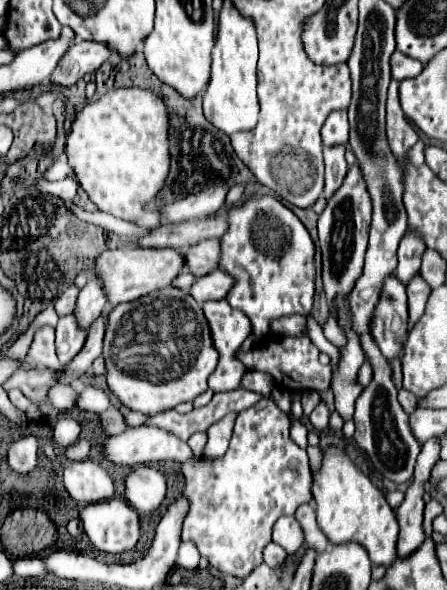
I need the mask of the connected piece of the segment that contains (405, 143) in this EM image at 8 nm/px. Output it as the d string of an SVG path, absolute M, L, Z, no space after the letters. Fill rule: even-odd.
M392 79L390 89L388 89L388 105L386 105L386 135L390 141L390 147L396 157L404 159L406 151L418 141L418 133L414 127L406 121L404 111L400 107L398 99L398 81Z

